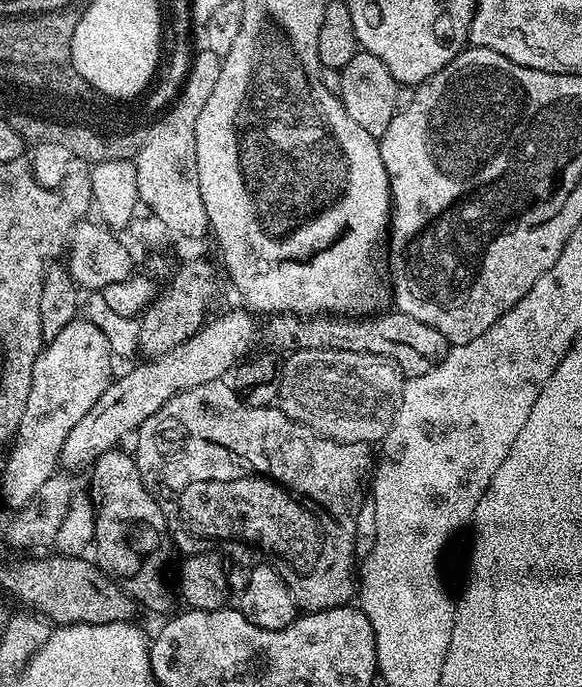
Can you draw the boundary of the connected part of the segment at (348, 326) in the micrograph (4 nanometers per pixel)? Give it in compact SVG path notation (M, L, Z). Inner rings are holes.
M395 310L383 312L373 316L364 314L359 318L352 314L310 317L295 316L292 313L276 314L269 319L272 321L265 330L263 327L262 340L277 354L291 354L303 348L341 348L362 354L378 354L382 358L390 358L408 378L426 374L444 361L450 345L444 335L434 330L434 326L426 326L426 322L410 318L410 314Z

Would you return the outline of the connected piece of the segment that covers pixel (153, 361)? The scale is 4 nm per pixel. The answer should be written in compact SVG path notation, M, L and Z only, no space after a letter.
M239 311L228 312L225 316L218 317L217 320L209 319L204 327L198 329L189 340L174 346L174 350L161 356L145 359L143 361L145 364L130 369L125 376L117 375L102 394L102 398L98 398L98 402L94 402L94 406L90 406L88 413L80 419L78 426L74 426L74 430L70 430L70 434L66 434L66 442L62 442L62 450L60 451L59 467L72 474L76 474L79 468L85 467L84 469L87 469L95 464L96 457L104 452L113 451L119 445L116 443L123 436L131 437L140 424L146 422L146 418L153 416L163 404L170 402L170 398L174 398L180 392L190 390L194 386L214 384L221 378L227 377L236 365L253 351L253 349L251 350L252 343L258 340L257 317L251 311Z

